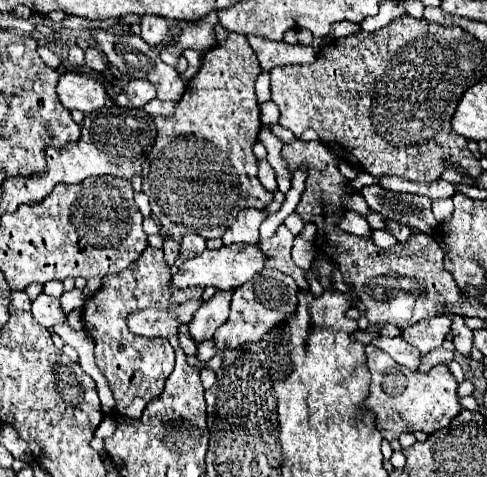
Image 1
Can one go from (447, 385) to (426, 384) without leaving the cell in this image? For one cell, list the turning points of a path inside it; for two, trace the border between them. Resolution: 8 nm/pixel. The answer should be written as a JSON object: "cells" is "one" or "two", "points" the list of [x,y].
{"cells":"one","points":[[436,383]]}

